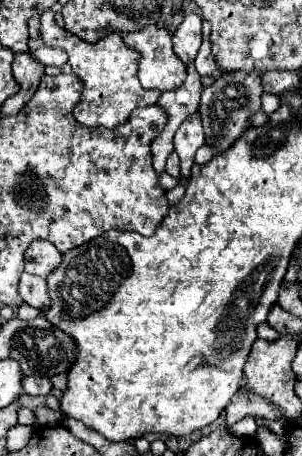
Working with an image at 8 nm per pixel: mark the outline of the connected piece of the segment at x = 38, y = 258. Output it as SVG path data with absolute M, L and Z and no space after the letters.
M37 239L25 251L25 271L31 275L47 277L61 263L61 253L53 243Z

